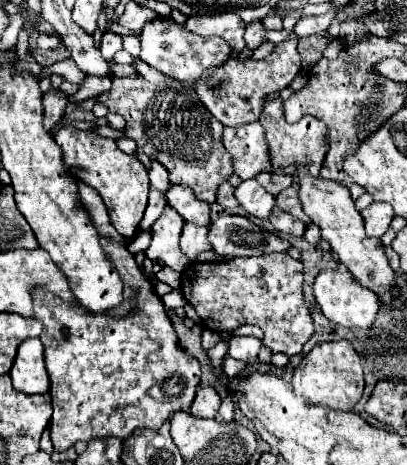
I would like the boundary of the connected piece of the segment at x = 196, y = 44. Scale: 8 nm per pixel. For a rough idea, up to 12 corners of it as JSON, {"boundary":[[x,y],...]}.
{"boundary":[[172,18],[146,22],[140,58],[180,82],[222,66],[224,38]]}

